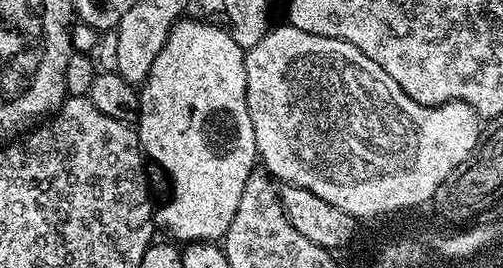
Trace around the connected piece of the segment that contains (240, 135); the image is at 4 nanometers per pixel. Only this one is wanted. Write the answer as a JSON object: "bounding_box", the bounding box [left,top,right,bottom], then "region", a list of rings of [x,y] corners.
{"bounding_box":[137,19,257,243],"region":[[[180,19],[176,21],[175,26],[169,31],[169,35],[165,39],[165,43],[161,47],[161,51],[153,59],[153,63],[149,67],[149,75],[147,80],[143,82],[141,86],[141,92],[139,94],[139,111],[137,114],[137,132],[139,135],[139,143],[143,147],[143,152],[148,158],[151,157],[160,165],[161,168],[167,172],[167,177],[171,180],[171,198],[164,203],[163,206],[156,208],[154,210],[153,216],[155,218],[155,224],[160,230],[168,229],[172,233],[170,236],[174,238],[176,242],[179,243],[190,243],[193,241],[209,241],[212,243],[218,242],[225,234],[229,231],[229,223],[233,223],[233,215],[237,211],[237,203],[241,203],[241,191],[245,191],[245,183],[249,179],[249,175],[256,168],[257,165],[257,154],[255,152],[255,136],[253,135],[253,119],[249,119],[249,107],[247,106],[247,88],[245,87],[245,67],[243,66],[243,58],[245,56],[245,51],[240,45],[237,44],[235,40],[231,38],[230,33],[226,29],[220,27],[218,24],[212,23],[207,19],[198,19],[199,21],[187,21],[188,19]]]}

